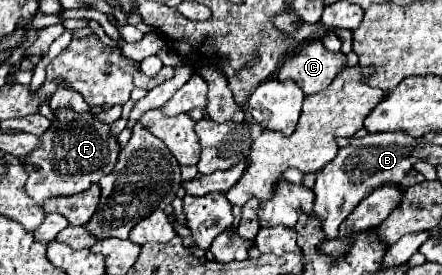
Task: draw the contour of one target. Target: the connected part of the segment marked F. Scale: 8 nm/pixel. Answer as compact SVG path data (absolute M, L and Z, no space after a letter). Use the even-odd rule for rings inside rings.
M61 107L53 111L55 119L49 129L39 137L39 145L23 157L23 165L29 173L29 181L25 185L29 197L33 197L39 205L43 205L49 197L65 197L71 193L83 193L93 183L115 167L121 145L115 135L109 133L109 125L99 121L93 113L75 113L71 107Z

